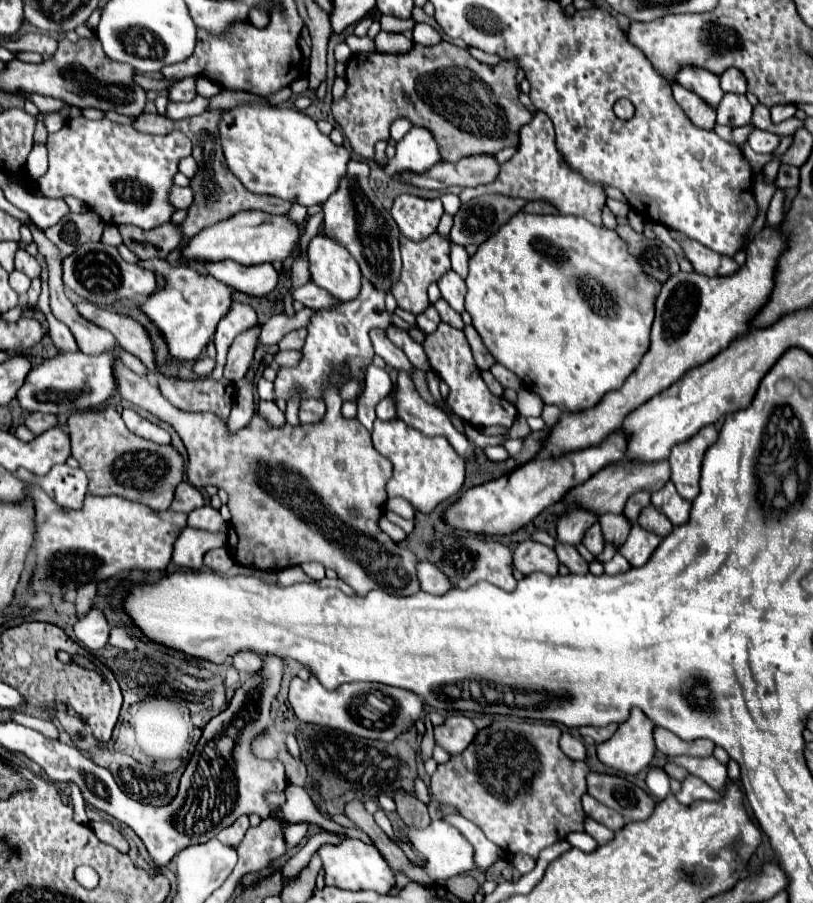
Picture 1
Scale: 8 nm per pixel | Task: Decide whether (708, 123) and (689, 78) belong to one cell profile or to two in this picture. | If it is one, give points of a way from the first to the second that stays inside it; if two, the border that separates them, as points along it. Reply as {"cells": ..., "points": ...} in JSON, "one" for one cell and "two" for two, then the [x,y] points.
{"cells":"two","points":[[676,82],[679,85],[682,85],[686,90],[696,93],[699,97],[701,97],[703,101],[705,101],[707,105],[716,108]]}

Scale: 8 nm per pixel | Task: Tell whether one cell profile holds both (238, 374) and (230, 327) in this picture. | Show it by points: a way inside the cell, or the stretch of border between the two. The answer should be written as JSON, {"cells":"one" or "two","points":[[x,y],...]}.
{"cells":"two","points":[[224,378],[226,356],[235,337],[253,328],[258,322]]}

